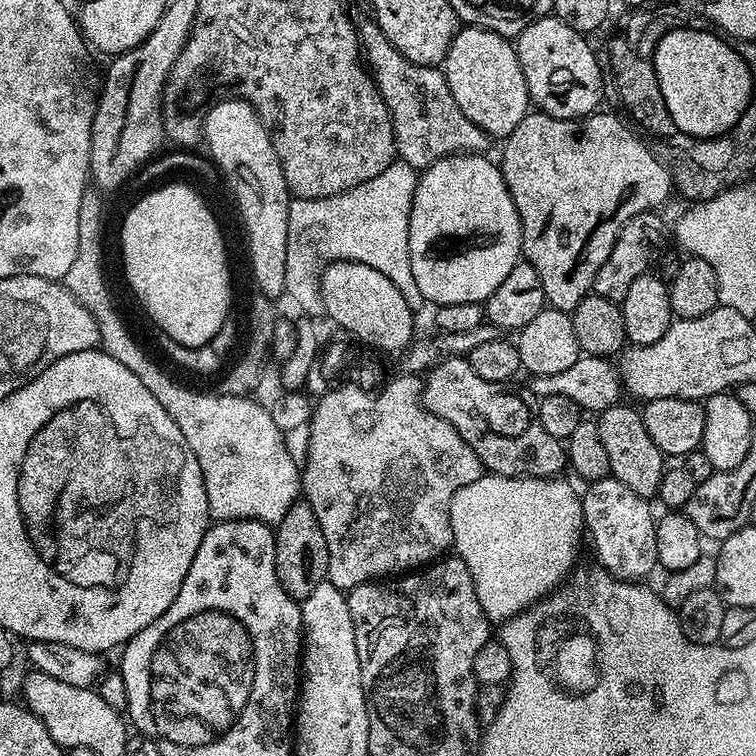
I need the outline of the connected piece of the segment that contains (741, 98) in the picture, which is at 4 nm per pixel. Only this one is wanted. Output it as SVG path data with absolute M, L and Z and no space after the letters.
M697 28L670 30L658 42L654 50L654 70L666 110L670 110L677 131L687 136L722 136L749 111L754 74L739 51L731 46L723 35Z

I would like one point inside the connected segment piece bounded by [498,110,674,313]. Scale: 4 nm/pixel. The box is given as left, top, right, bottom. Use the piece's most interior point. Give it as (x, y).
(575, 183)

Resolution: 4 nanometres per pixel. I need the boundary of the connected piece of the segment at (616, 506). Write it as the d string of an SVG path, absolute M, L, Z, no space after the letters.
M608 475L606 478L602 478L601 480L594 480L591 481L585 487L582 492L583 500L582 510L584 511L584 528L586 529L586 536L587 539L592 539L592 548L596 551L596 556L598 559L599 567L604 568L611 576L617 576L619 580L631 580L633 582L640 582L643 581L645 578L644 576L648 576L651 574L652 571L657 571L658 568L658 538L656 537L656 522L658 519L657 513L652 513L652 508L647 499L643 496L639 496L638 494L634 494L634 490L630 490L630 486L622 486L622 482L618 482L612 475Z

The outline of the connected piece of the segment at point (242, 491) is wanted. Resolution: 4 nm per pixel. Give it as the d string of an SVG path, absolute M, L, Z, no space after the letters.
M96 190L85 191L82 198L82 207L78 209L78 254L74 258L74 263L70 265L70 270L66 270L63 278L63 285L78 303L86 306L90 314L96 320L96 325L100 331L99 347L110 358L118 358L126 370L131 370L133 374L158 398L158 402L174 418L178 430L182 430L182 438L186 438L186 446L194 450L194 458L198 458L198 466L202 466L202 478L206 486L206 498L208 499L208 515L213 521L218 520L261 520L263 524L273 526L282 522L286 518L286 510L301 495L302 492L302 472L296 465L294 459L290 458L289 451L286 450L284 433L280 432L274 424L269 409L263 408L253 398L248 396L225 396L215 394L211 396L208 392L195 392L192 388L187 388L184 384L179 384L176 380L171 380L146 353L140 349L140 344L128 333L128 328L124 325L124 320L112 309L112 296L108 293L108 288L104 285L104 240L100 237L100 231L104 224L104 204L101 193Z

